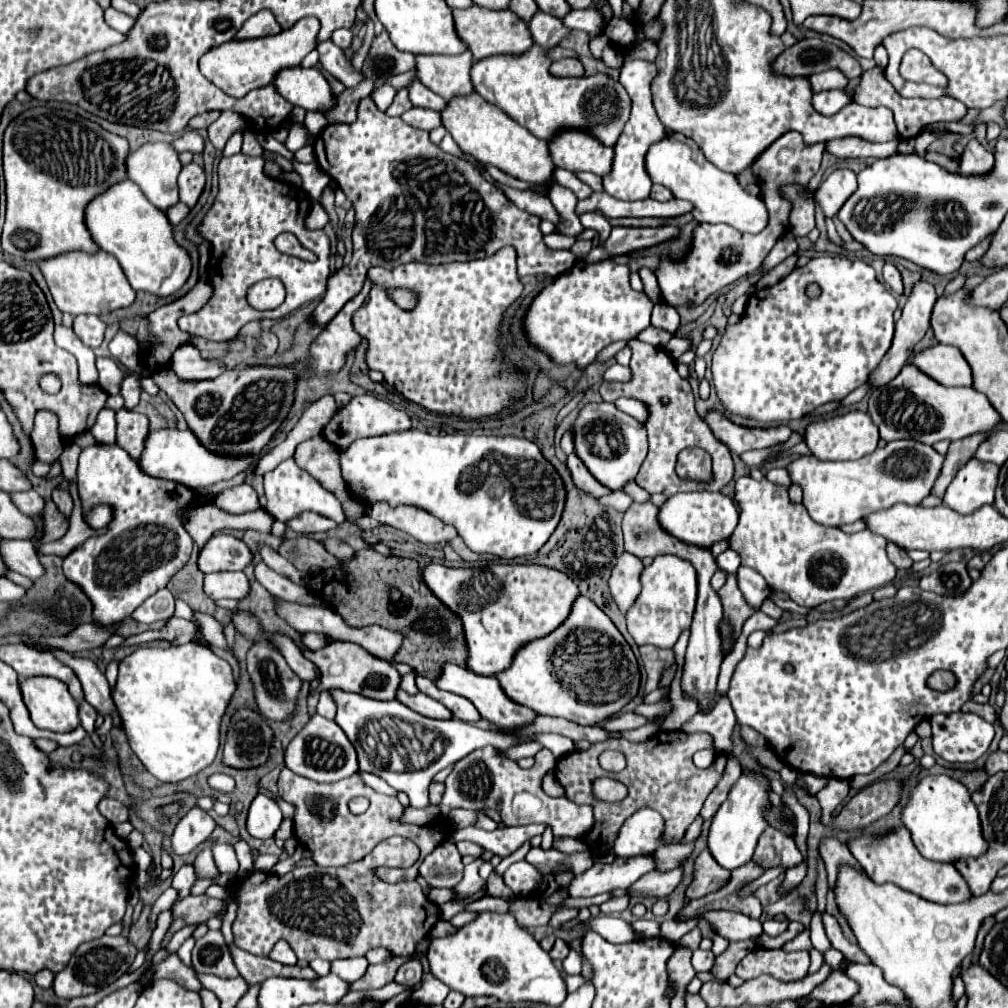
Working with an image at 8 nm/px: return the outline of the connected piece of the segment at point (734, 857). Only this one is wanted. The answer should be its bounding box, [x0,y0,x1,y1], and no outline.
[708,770,770,872]

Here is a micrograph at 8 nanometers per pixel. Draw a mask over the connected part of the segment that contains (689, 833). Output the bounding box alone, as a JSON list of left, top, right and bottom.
[680,816,702,844]

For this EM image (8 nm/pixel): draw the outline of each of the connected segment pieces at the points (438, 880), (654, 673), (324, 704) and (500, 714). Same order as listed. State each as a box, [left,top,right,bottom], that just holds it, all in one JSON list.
[[420,842,464,888],[640,646,674,696],[316,690,336,720],[436,662,536,732]]

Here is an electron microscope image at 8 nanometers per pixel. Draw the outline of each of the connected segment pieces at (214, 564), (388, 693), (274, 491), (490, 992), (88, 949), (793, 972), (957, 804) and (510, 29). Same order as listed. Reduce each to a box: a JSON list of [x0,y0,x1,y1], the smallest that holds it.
[[198,534,252,572],[304,640,400,700],[264,458,346,524],[430,910,566,1006],[52,936,138,1000],[736,948,810,980],[902,774,988,862],[452,4,534,60]]

